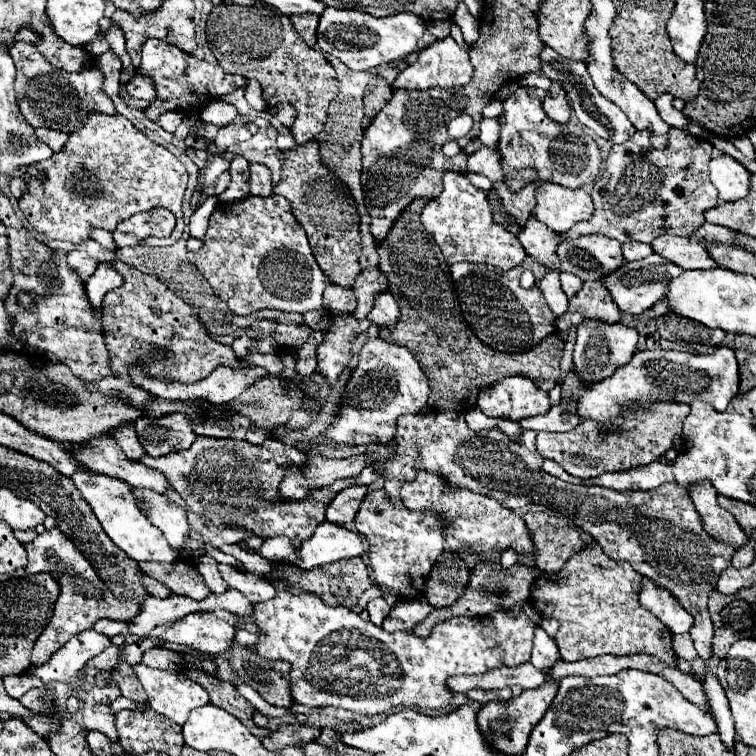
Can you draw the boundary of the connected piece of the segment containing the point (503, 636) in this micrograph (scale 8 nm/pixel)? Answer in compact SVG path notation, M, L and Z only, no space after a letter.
M277 591L277 595L265 603L255 603L253 607L253 621L255 625L259 627L259 633L257 633L257 655L265 659L271 659L271 661L277 661L277 659L283 659L287 663L291 663L291 693L293 693L293 699L295 703L301 703L301 705L307 705L307 707L341 707L341 709L347 709L347 711L353 711L361 717L375 717L375 715L383 715L383 713L389 713L391 709L401 709L401 707L413 707L413 709L445 709L447 705L451 705L451 699L455 697L455 691L449 689L447 685L447 679L449 677L455 677L455 675L479 675L479 673L487 673L491 669L497 669L497 667L517 667L525 661L529 661L531 657L531 643L533 643L533 633L535 633L535 623L529 619L527 613L519 613L519 615L511 615L511 613L491 613L491 615L483 615L483 617L453 617L453 619L445 619L437 625L433 625L431 629L431 635L429 637L419 637L415 635L413 631L395 631L395 633L387 633L383 631L383 627L377 627L373 625L371 621L363 621L353 609L349 607L327 607L319 595L315 593L299 593L299 595L293 595L289 591Z

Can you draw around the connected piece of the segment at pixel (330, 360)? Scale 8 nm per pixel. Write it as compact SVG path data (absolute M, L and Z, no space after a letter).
M335 315L331 331L323 333L323 343L317 347L317 367L329 383L337 379L351 357L351 341L365 333L369 319L357 321L353 315Z

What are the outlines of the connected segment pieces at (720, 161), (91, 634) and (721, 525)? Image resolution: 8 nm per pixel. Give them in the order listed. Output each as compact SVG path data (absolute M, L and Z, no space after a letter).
M731 155L711 159L709 175L721 201L735 201L749 193L749 171Z
M93 629L83 631L83 633L75 635L71 641L67 641L59 651L55 651L55 655L51 655L49 661L45 661L37 667L31 667L27 673L41 681L55 679L55 681L73 685L77 681L83 665L91 657L105 651L109 645L111 645L109 637L97 635Z
M703 481L703 483L699 483L699 487L691 487L689 495L691 495L691 501L693 501L697 513L703 519L705 531L715 541L725 543L733 549L741 549L747 545L747 535L743 533L743 529L739 527L735 517L729 511L725 511L723 507L719 507L717 493L711 487L711 483Z

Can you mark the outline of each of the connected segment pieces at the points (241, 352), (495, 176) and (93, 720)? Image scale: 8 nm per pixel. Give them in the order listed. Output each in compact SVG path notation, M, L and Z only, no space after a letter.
M247 335L237 337L237 339L233 339L231 347L233 347L233 351L235 351L235 355L237 355L239 359L245 359L245 357L247 357L247 351L249 351L249 347L251 347L251 337L247 337Z
M481 147L473 155L469 155L469 171L481 173L481 175L489 177L491 181L503 179L503 171L499 167L499 151L489 149L489 147Z
M111 681L105 687L91 687L85 693L85 701L83 701L83 727L87 731L95 729L105 733L113 743L117 741L117 729L115 729L115 717L109 711L109 703L119 697L121 691L119 687Z

